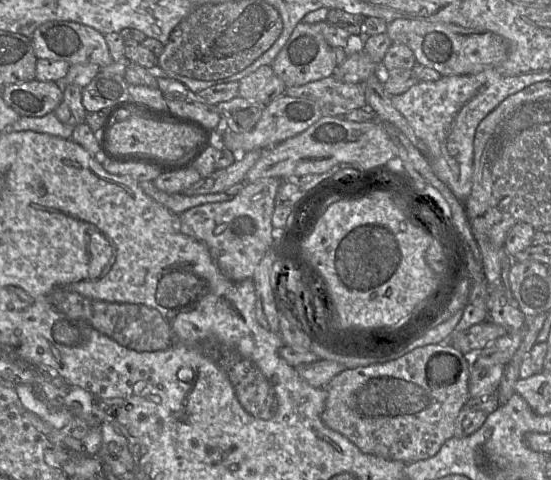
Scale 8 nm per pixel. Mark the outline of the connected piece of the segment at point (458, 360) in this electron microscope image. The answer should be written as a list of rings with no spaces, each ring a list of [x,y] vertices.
[[[439,343],[438,344],[429,344],[429,345],[426,345],[426,346],[423,346],[423,347],[418,347],[418,348],[412,350],[411,352],[405,354],[404,356],[402,356],[398,359],[388,361],[388,362],[385,362],[385,363],[378,363],[378,364],[372,364],[372,365],[364,366],[364,367],[346,369],[343,372],[339,373],[337,376],[335,376],[325,387],[319,387],[319,388],[325,388],[326,392],[327,392],[325,409],[324,409],[324,411],[322,413],[322,416],[321,416],[322,421],[324,422],[324,424],[328,428],[342,434],[346,438],[348,438],[363,453],[375,455],[375,456],[378,456],[378,457],[381,457],[381,458],[384,458],[384,459],[387,459],[387,460],[401,461],[405,464],[412,463],[412,462],[419,461],[419,460],[428,459],[428,458],[436,455],[438,453],[438,451],[440,450],[441,446],[445,443],[445,441],[447,441],[448,439],[450,439],[451,437],[454,436],[454,427],[455,427],[456,418],[457,418],[460,410],[464,407],[464,405],[466,404],[466,402],[470,398],[470,395],[469,395],[470,371],[471,371],[471,356],[464,355],[460,351],[456,350],[451,344],[439,344]]]

